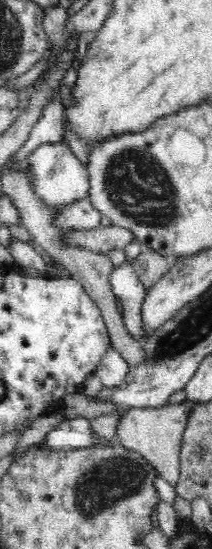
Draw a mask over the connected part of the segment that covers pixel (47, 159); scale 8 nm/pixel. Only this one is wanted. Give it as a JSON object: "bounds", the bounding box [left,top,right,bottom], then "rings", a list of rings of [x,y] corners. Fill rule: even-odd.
{"bounds":[26,143,89,209],"rings":[[[43,143],[33,150],[26,160],[31,173],[31,186],[38,199],[47,206],[59,209],[73,201],[89,198],[89,170],[64,143]]]}

